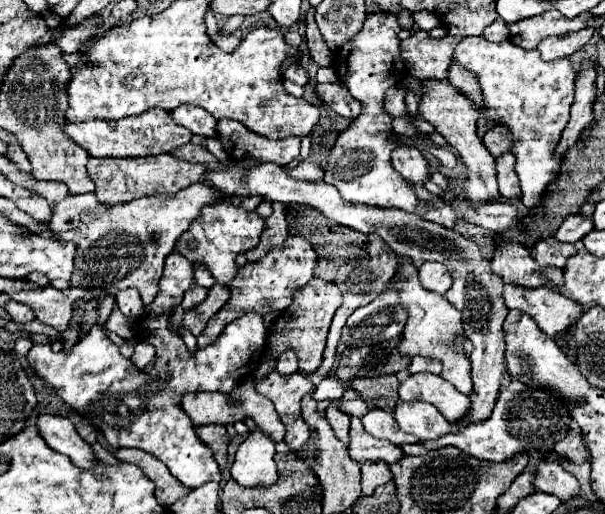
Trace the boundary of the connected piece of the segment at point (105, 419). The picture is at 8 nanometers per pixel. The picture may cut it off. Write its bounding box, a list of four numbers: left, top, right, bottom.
[28,311,266,487]

